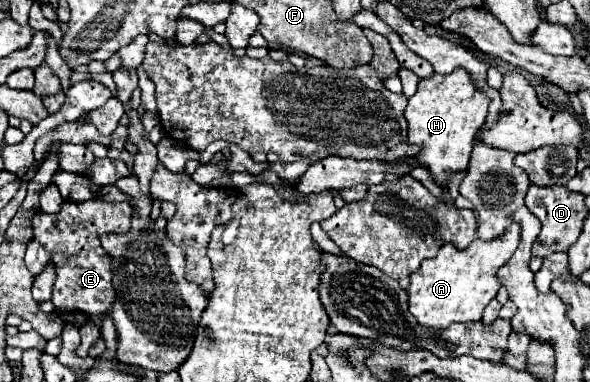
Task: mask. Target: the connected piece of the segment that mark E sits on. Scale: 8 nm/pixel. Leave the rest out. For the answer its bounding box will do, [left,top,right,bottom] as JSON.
[25,198,131,316]

